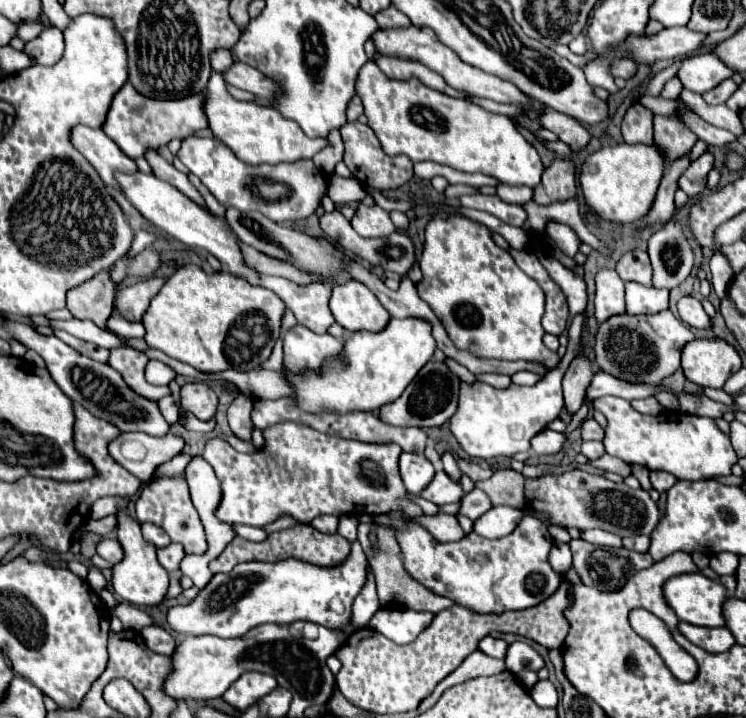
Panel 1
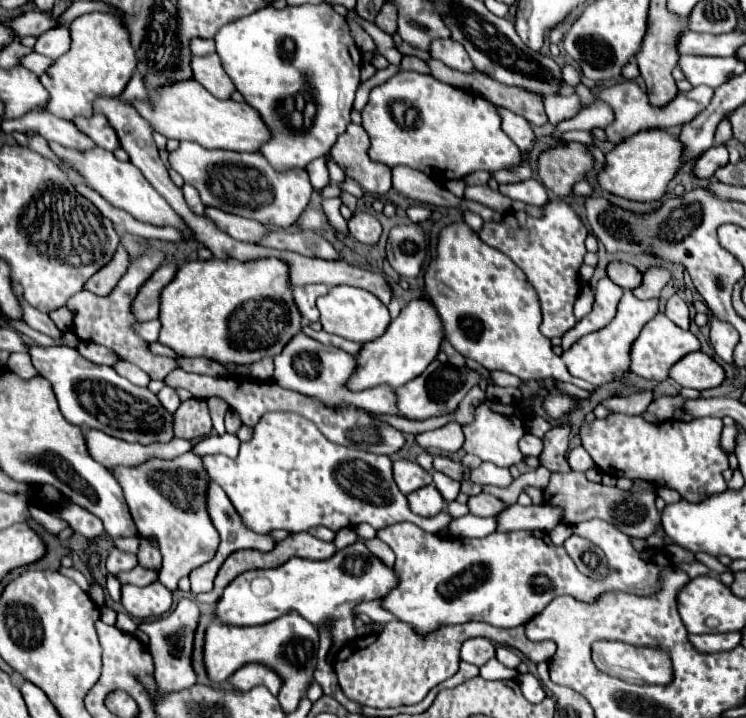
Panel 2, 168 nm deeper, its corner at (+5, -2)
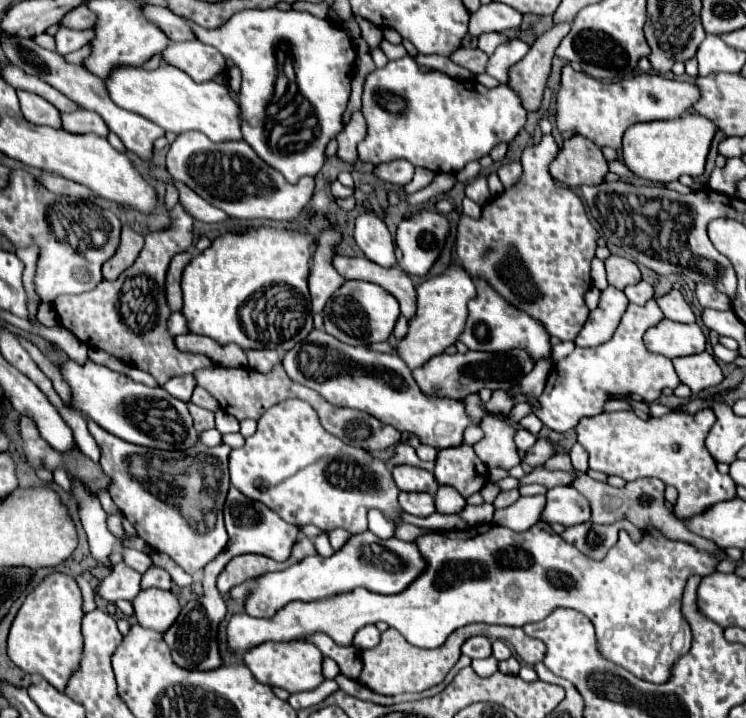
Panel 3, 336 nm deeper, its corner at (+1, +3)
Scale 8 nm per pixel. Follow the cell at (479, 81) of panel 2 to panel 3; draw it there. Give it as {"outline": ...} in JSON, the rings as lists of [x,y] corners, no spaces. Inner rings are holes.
{"outline":[[[569,22],[553,24],[545,34],[541,34],[527,56],[511,68],[511,82],[509,86],[515,88],[529,112],[537,110],[541,106],[543,88],[547,82],[547,76],[551,72],[551,60],[555,56],[555,48],[559,46],[561,38],[571,30]]]}

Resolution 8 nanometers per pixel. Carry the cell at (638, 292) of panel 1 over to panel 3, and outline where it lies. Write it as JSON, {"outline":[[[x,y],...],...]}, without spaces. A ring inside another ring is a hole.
{"outline":[[[649,300],[645,306],[629,304],[611,340],[595,348],[575,348],[569,356],[553,366],[545,390],[537,398],[537,418],[555,432],[567,432],[575,428],[581,418],[601,414],[605,402],[611,398],[629,398],[631,394],[637,394],[647,404],[651,404],[661,396],[663,388],[677,388],[679,376],[675,374],[671,360],[667,356],[649,352],[643,342],[643,334],[651,326],[657,326],[661,320],[663,314],[655,300]]]}

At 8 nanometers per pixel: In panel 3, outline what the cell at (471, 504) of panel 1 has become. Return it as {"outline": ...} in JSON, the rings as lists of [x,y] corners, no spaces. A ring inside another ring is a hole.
{"outline":[[[507,490],[507,492],[501,492],[501,494],[495,498],[493,506],[495,506],[495,508],[505,508],[505,506],[511,506],[517,498],[519,498],[519,490]]]}

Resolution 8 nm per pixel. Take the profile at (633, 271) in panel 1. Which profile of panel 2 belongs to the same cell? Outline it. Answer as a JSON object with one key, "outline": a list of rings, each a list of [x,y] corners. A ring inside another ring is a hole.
{"outline":[[[613,261],[607,265],[607,275],[613,283],[617,283],[623,289],[635,289],[641,285],[643,281],[643,273],[629,265],[629,263],[621,263],[621,261]]]}

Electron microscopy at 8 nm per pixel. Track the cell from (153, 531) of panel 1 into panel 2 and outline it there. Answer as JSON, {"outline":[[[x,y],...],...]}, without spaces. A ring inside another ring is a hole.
{"outline":[[[139,537],[139,549],[137,549],[137,559],[143,567],[151,569],[161,569],[161,553],[157,549],[157,543],[153,539],[141,539]]]}

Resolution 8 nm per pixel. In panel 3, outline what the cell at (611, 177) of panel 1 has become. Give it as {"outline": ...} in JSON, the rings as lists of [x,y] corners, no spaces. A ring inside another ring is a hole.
{"outline":[[[687,114],[675,120],[663,120],[663,122],[633,124],[623,136],[625,166],[635,176],[655,184],[673,182],[681,174],[701,176],[705,170],[705,160],[707,160],[715,132],[717,132],[715,122],[699,114]]]}

